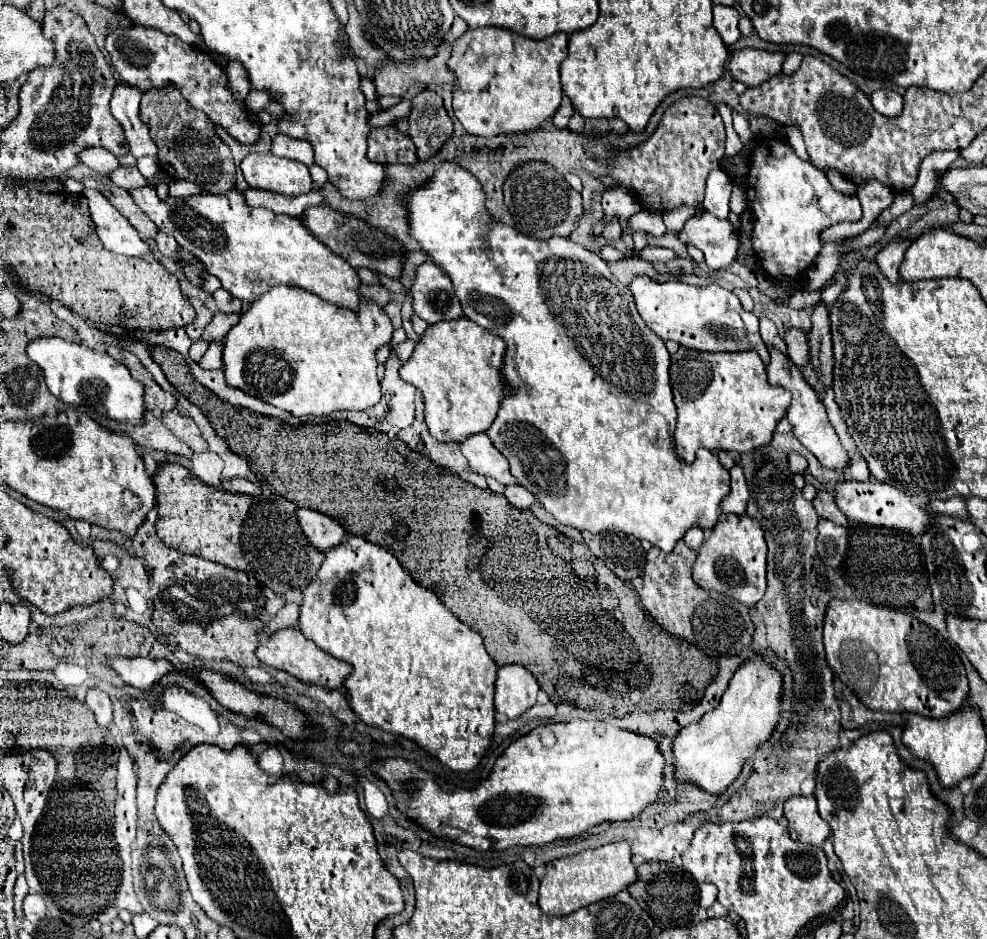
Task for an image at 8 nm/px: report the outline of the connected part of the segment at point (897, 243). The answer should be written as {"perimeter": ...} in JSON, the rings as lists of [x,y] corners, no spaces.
{"perimeter":[[[898,234],[888,246],[884,246],[878,254],[876,254],[876,264],[878,268],[882,270],[882,274],[892,282],[892,284],[898,284],[900,282],[900,276],[898,276],[898,268],[904,260],[904,254],[906,254],[906,248],[910,248],[912,244],[912,238],[910,236],[904,236],[904,234]]]}

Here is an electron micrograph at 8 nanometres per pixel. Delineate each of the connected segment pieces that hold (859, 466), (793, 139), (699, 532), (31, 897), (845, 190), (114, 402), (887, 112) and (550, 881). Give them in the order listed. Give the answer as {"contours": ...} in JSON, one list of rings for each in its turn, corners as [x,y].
{"contours":[[[[850,460],[848,464],[848,478],[854,478],[857,481],[867,481],[870,477],[870,471],[867,463],[858,463],[856,460]]],[[[788,124],[788,126],[784,126],[784,132],[786,132],[786,136],[788,136],[788,142],[790,142],[790,146],[796,150],[796,154],[798,154],[802,160],[808,160],[808,158],[806,158],[804,140],[802,140],[802,132],[798,132],[798,128],[794,128],[794,124]]],[[[688,528],[686,534],[684,534],[684,542],[692,550],[698,550],[702,546],[702,540],[704,540],[704,530],[702,528]]],[[[28,894],[26,898],[24,898],[24,914],[26,914],[26,918],[28,920],[40,920],[44,914],[42,914],[42,910],[44,910],[44,900],[42,900],[42,896],[38,896],[38,894]]],[[[830,170],[830,172],[826,172],[826,176],[828,176],[830,184],[832,184],[838,192],[842,192],[842,194],[846,194],[846,196],[852,196],[852,194],[856,192],[854,184],[850,184],[850,180],[848,180],[848,178],[844,178],[840,172]]],[[[38,338],[26,348],[26,354],[44,370],[50,392],[70,406],[86,406],[110,420],[134,426],[144,424],[144,384],[130,376],[130,370],[108,354],[98,354],[84,344],[72,344],[60,338]]],[[[876,90],[872,92],[870,102],[882,116],[898,116],[902,112],[902,96],[894,90]]],[[[620,840],[594,850],[584,850],[574,856],[552,860],[546,866],[546,876],[540,882],[540,908],[548,916],[568,916],[574,910],[600,902],[618,894],[622,888],[632,886],[638,880],[636,868],[632,864],[632,854],[628,842]]]]}

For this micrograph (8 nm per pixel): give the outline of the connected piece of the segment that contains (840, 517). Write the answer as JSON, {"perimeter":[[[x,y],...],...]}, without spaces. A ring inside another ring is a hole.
{"perimeter":[[[818,490],[816,498],[812,502],[814,502],[814,510],[818,512],[818,516],[822,516],[826,520],[832,520],[836,524],[848,526],[848,518],[838,510],[838,506],[834,502],[834,496],[828,490]]]}

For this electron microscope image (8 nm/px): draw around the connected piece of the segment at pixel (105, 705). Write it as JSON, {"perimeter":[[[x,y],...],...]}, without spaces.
{"perimeter":[[[90,688],[86,694],[86,706],[96,714],[100,726],[108,726],[112,720],[112,704],[106,692],[100,688]]]}

